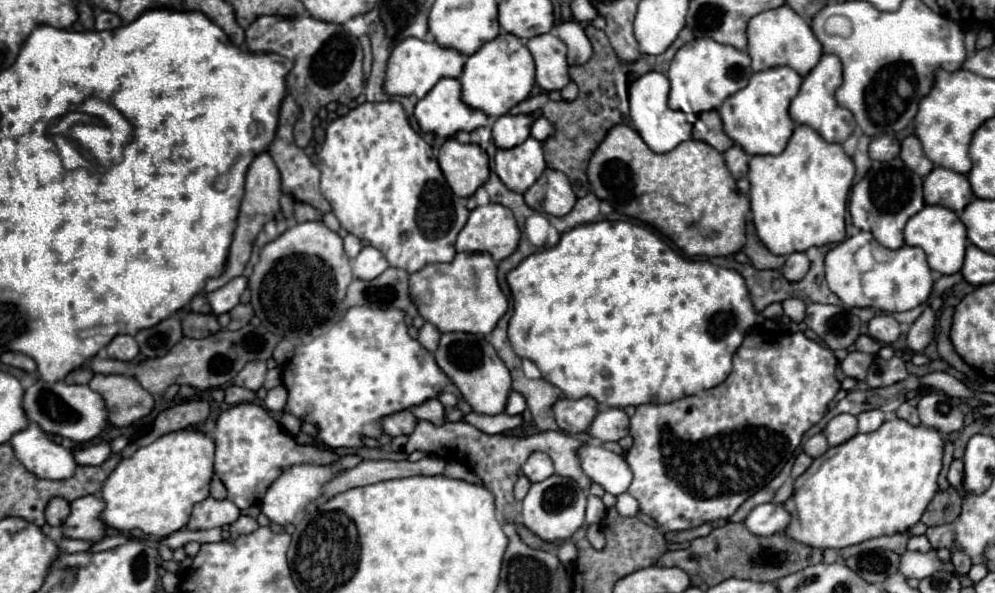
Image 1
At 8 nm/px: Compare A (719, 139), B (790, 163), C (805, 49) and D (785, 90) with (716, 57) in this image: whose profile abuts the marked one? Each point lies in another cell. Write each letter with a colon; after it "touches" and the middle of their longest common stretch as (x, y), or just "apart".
A: touches (707, 111)
B: apart
C: touches (750, 61)
D: touches (736, 92)

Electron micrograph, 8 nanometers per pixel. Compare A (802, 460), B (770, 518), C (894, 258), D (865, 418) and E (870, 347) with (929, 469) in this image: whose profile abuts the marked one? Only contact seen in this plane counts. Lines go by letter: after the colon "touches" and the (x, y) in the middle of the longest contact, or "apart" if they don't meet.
A: touches (805, 471)
B: touches (790, 515)
C: apart
D: touches (875, 429)
E: apart

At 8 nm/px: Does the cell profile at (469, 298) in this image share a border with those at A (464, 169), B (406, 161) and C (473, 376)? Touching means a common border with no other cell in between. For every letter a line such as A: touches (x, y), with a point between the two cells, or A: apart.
A: apart
B: touches (434, 263)
C: touches (465, 332)

